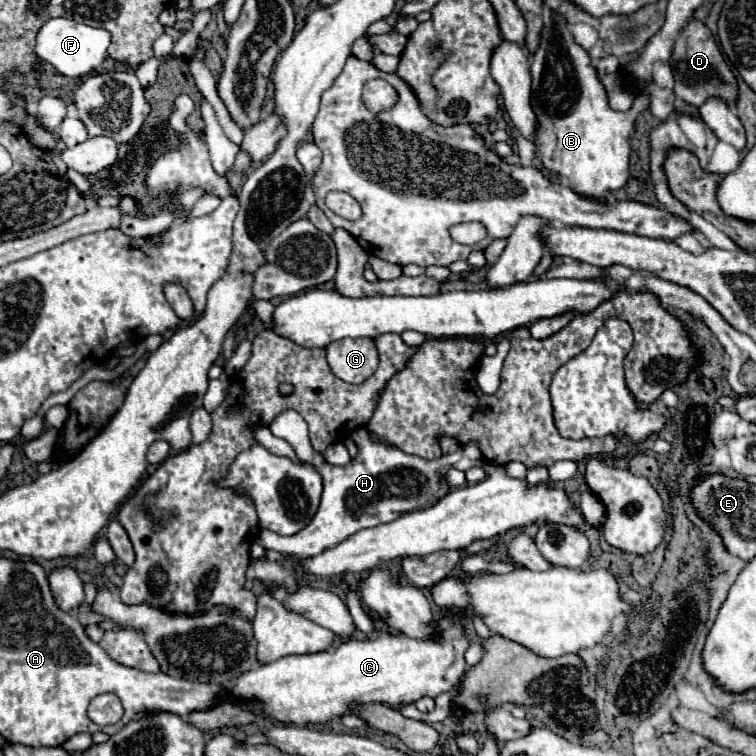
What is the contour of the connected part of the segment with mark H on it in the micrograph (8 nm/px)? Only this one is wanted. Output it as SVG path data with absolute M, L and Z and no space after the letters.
M296 411L280 413L272 421L270 431L276 437L286 439L294 447L296 455L302 461L312 463L324 479L322 503L308 527L304 527L300 533L290 535L290 537L282 537L282 535L266 531L266 529L262 529L258 535L258 543L264 549L274 549L274 551L288 553L294 557L314 557L314 555L322 553L324 549L342 543L346 537L354 535L360 529L390 523L404 513L420 511L420 509L434 505L442 495L446 495L450 491L450 485L446 483L446 479L442 475L442 473L446 473L446 469L464 467L466 463L476 465L478 463L476 459L482 459L476 445L468 443L468 445L460 445L456 453L442 455L440 459L428 461L418 455L404 453L398 447L372 441L366 427L360 427L360 429L356 429L358 457L344 467L336 467L336 465L326 463L324 457L312 449L308 433L306 433L308 425L300 413L296 413Z

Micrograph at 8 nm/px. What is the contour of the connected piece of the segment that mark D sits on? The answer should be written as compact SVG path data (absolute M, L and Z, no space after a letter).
M688 21L688 25L680 31L680 35L674 43L670 65L672 65L674 81L676 81L674 93L676 93L676 97L684 99L688 105L700 107L702 101L706 101L706 97L722 97L722 101L726 101L726 105L730 105L738 99L736 77L730 71L730 67L726 65L712 31L702 21Z

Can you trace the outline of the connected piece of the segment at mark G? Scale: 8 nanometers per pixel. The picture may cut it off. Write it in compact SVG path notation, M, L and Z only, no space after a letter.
M340 339L326 347L330 369L346 383L366 381L378 367L372 339Z

